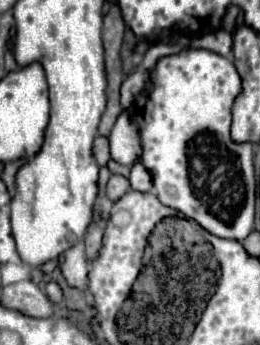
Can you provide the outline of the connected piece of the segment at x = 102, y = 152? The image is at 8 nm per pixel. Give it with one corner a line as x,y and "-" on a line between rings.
98,136
94,140
94,158
100,166
106,166
108,158
110,158
110,152
108,152
108,138
106,136

